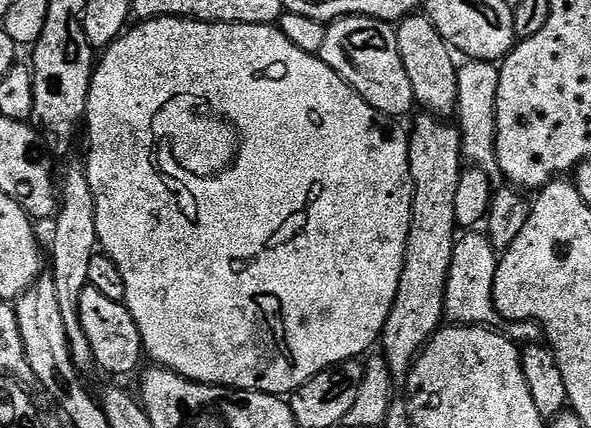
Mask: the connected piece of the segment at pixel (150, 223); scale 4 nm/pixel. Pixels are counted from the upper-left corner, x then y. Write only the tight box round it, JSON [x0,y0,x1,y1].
[84,18,413,396]

